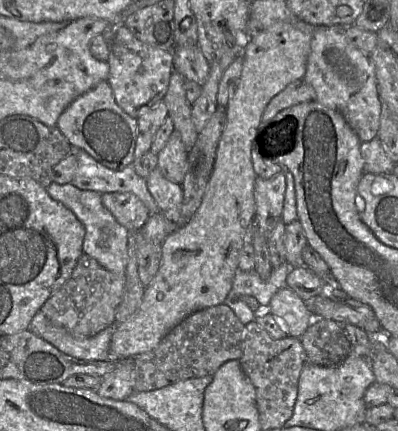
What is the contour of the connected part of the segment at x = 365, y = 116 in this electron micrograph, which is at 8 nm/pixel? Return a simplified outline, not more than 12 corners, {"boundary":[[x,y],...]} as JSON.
{"boundary":[[316,26],[302,78],[361,142],[377,138],[370,57]]}

